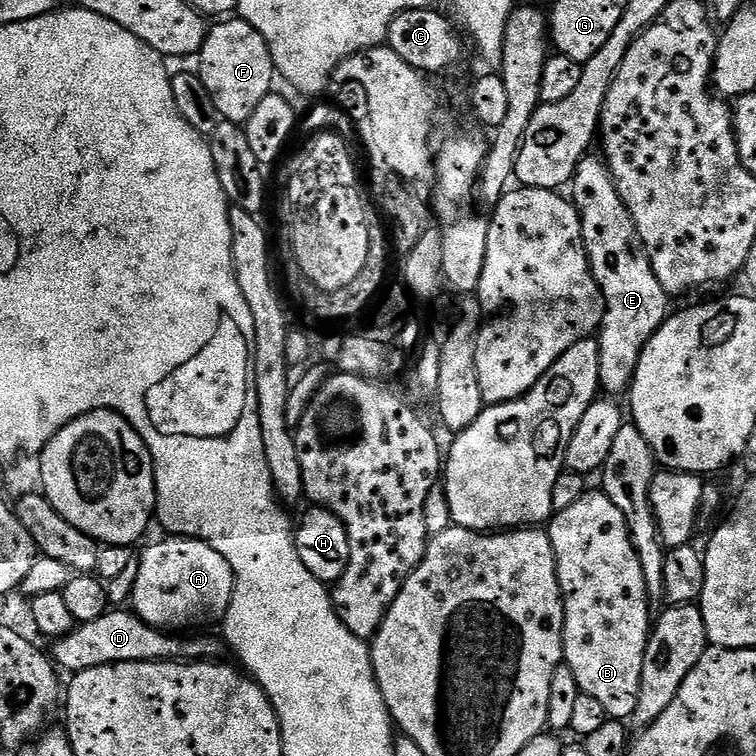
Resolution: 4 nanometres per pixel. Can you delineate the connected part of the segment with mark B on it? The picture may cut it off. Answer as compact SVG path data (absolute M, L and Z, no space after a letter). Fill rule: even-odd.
M585 490L573 504L566 506L566 510L553 515L546 531L554 546L560 593L564 595L563 663L574 670L574 678L583 695L598 698L609 718L627 721L638 706L642 662L654 616L648 613L650 597L646 578L642 578L642 566L630 542L626 518L622 518L622 510L618 510L602 490Z

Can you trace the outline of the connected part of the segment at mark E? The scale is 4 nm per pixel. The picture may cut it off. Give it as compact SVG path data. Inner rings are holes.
M585 155L570 181L570 199L580 211L580 225L592 277L600 288L604 315L598 329L600 386L605 393L627 393L644 348L670 315L670 297L652 269L630 218L614 186L608 166L599 155Z

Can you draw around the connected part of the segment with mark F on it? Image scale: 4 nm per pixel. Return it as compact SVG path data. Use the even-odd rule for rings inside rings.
M224 18L213 24L216 25L208 28L208 36L198 53L198 75L206 90L210 90L210 98L214 98L214 106L221 117L244 126L250 114L254 114L258 102L273 91L272 79L275 81L278 73L266 46L266 38L262 38L254 26L239 18Z

